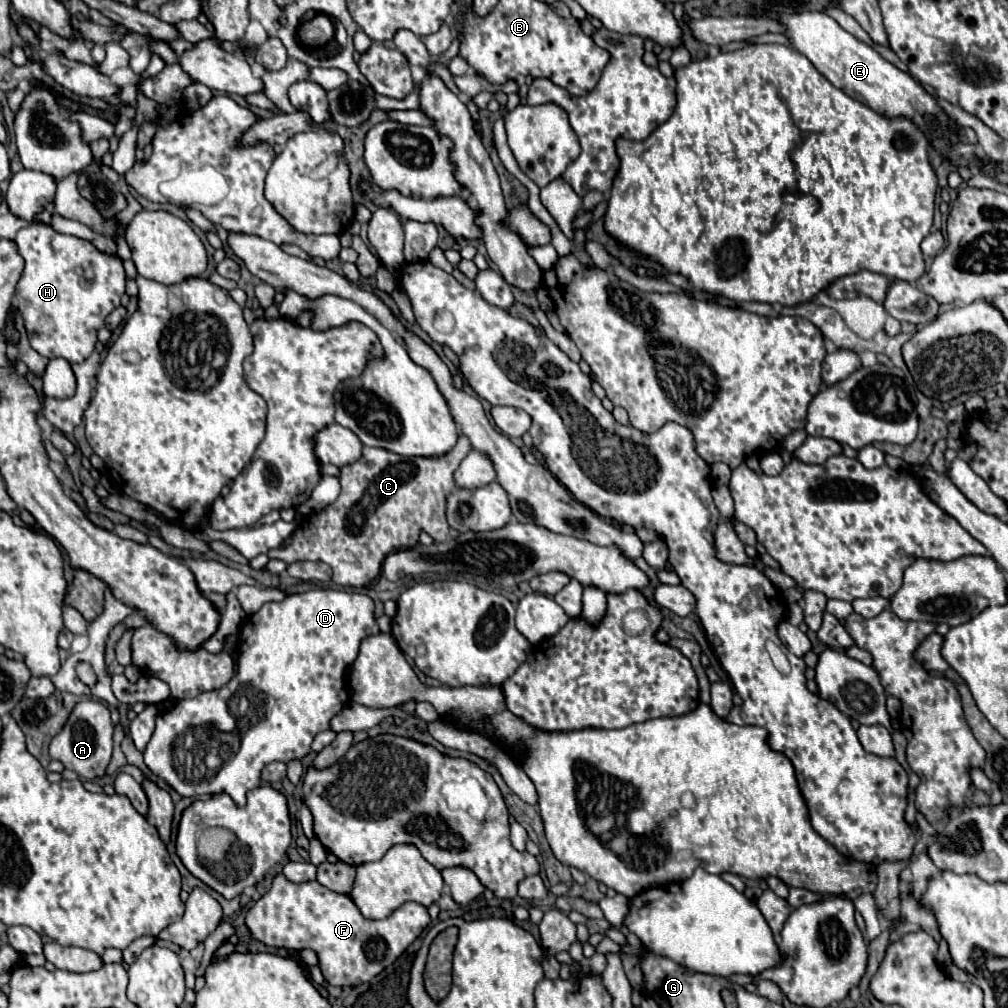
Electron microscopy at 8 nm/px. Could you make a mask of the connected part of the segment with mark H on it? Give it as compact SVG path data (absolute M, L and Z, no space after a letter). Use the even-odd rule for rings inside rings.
M45 223L23 227L15 245L25 259L25 269L15 287L15 307L19 309L31 347L47 357L63 357L73 363L87 359L97 343L97 331L105 317L119 307L125 293L125 271L119 257L99 253L89 241L61 235Z

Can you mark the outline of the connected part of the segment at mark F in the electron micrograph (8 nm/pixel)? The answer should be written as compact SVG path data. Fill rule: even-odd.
M277 875L271 889L249 909L245 923L253 937L267 947L283 947L289 951L313 949L329 985L355 987L371 981L389 967L431 925L431 917L423 905L405 903L395 915L371 921L361 915L349 895L327 891L317 881L293 883Z

